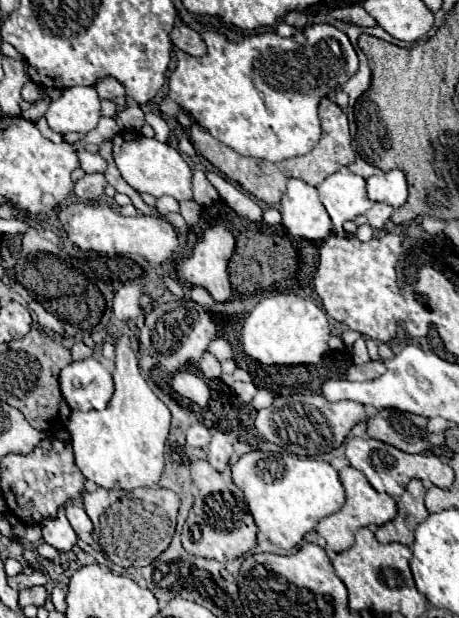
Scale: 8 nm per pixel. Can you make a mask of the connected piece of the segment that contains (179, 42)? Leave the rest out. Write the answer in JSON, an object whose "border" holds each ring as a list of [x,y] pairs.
{"border":[[[184,24],[178,26],[178,28],[174,28],[172,34],[170,34],[170,38],[186,54],[192,54],[196,58],[200,58],[202,54],[206,54],[206,44],[204,44],[202,36],[198,32],[194,32],[192,28],[184,26]]]}

